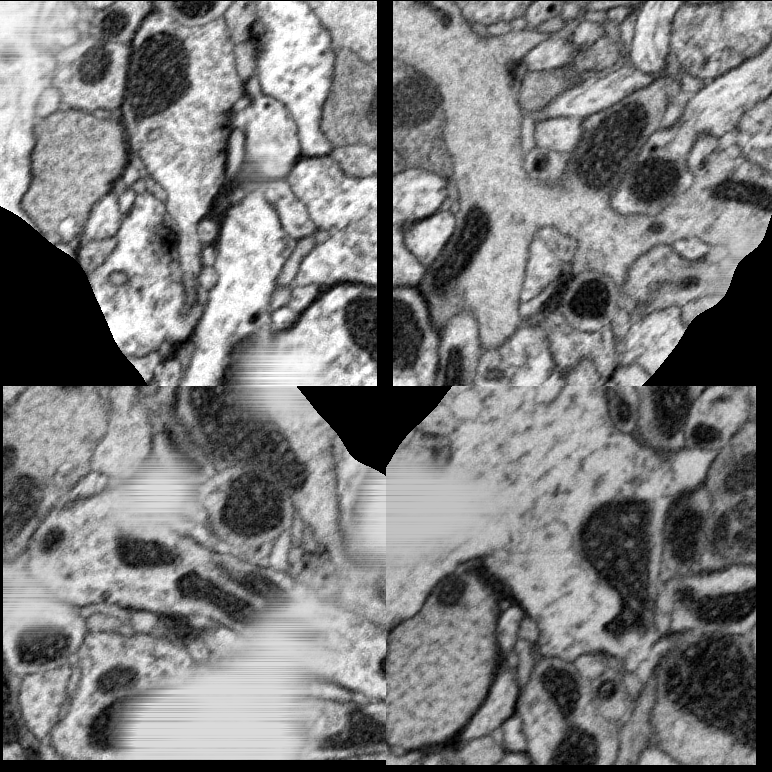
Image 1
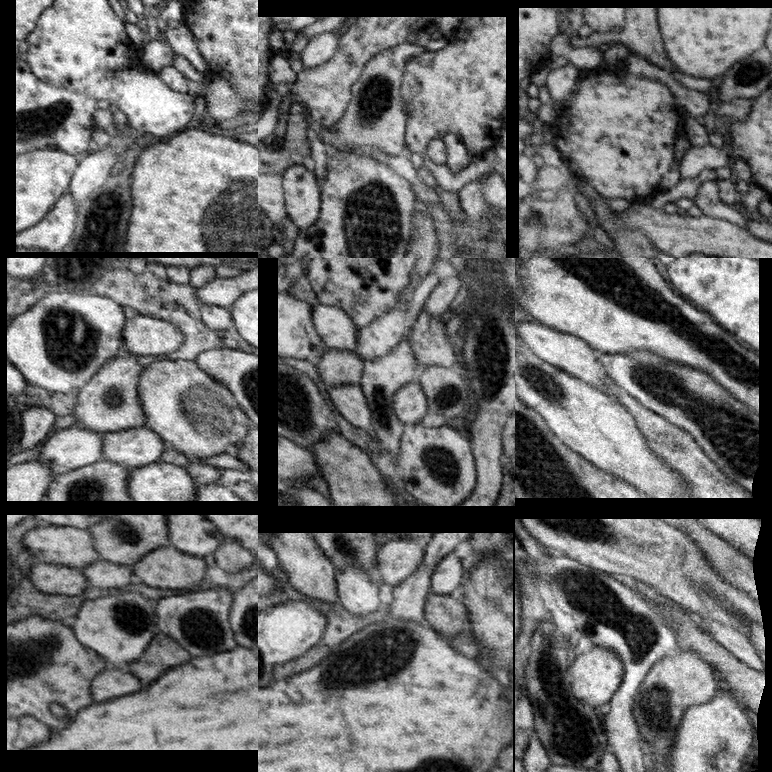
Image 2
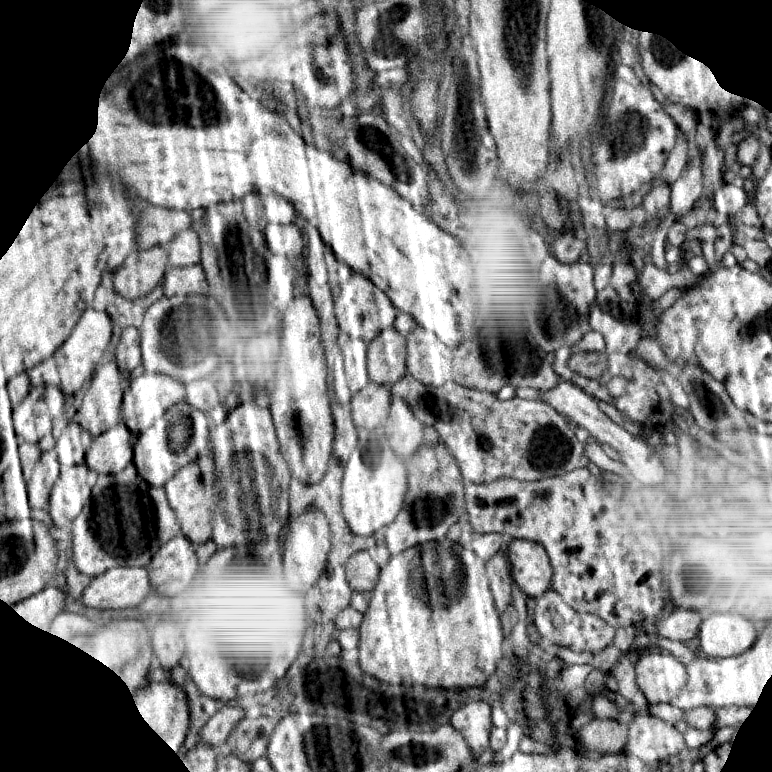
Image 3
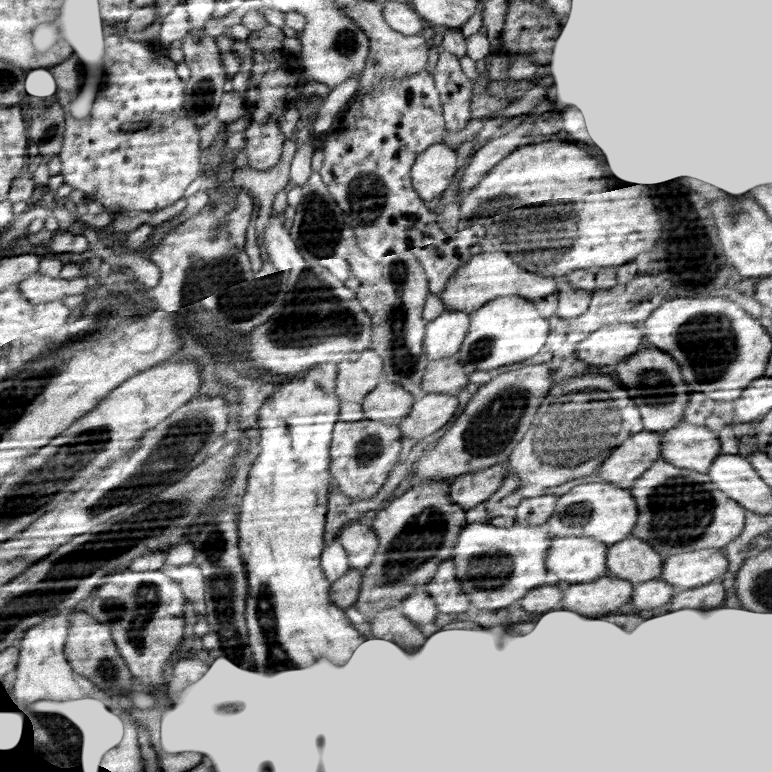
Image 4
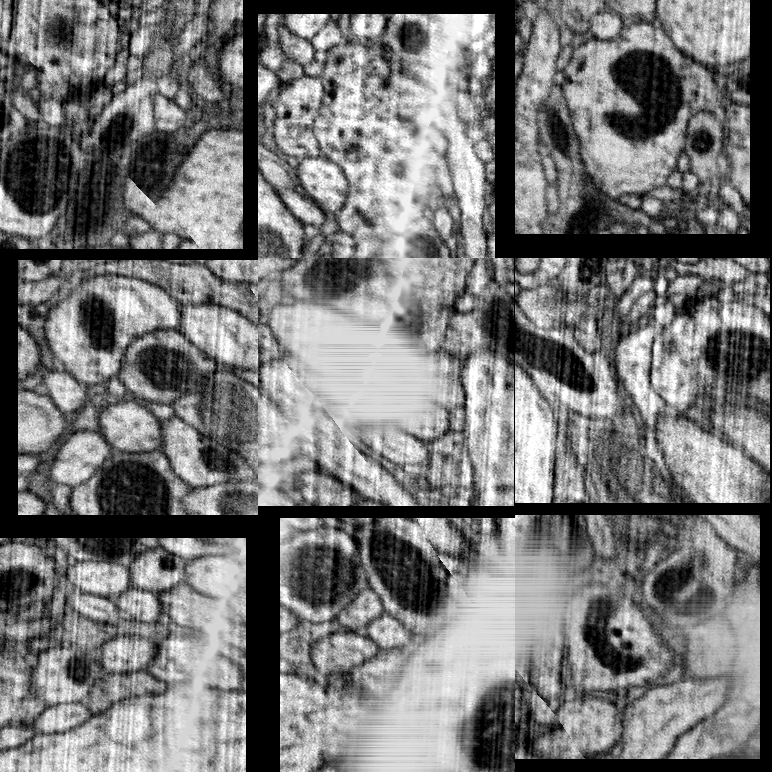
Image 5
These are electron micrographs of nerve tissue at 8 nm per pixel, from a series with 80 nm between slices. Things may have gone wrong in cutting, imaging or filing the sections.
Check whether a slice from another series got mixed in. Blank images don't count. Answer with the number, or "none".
1

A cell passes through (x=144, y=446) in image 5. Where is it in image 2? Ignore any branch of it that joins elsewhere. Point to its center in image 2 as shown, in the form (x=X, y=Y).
(x=72, y=447)

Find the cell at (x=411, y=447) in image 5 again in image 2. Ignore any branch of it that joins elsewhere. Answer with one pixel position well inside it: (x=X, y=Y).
(x=348, y=401)

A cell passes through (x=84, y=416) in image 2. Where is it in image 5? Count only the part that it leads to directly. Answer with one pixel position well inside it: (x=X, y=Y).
(x=160, y=367)

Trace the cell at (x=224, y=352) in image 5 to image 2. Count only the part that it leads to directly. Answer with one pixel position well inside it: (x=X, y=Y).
(x=143, y=335)

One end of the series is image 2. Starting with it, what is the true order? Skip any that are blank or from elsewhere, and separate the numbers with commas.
2, 4, 3, 5

